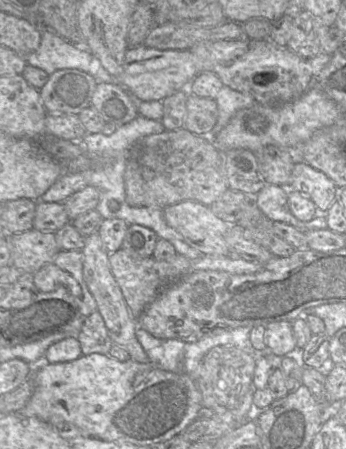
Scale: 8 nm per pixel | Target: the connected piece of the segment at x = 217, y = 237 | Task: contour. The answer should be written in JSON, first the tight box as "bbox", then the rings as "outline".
{"bbox":[163,200,237,255],"outline":[[[185,200],[164,208],[163,214],[168,226],[176,230],[189,246],[200,251],[203,255],[230,255],[226,243],[226,233],[230,225],[237,224],[226,223],[209,206],[196,201]]]}

